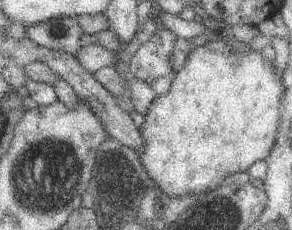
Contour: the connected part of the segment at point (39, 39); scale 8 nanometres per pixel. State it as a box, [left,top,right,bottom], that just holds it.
[25,17,82,55]

